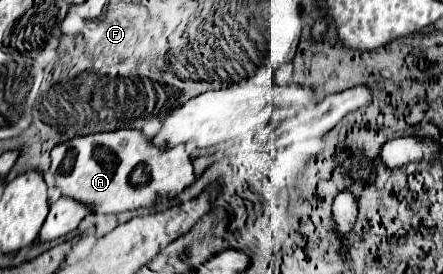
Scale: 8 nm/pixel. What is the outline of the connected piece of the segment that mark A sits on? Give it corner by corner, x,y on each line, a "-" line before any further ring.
141,129
91,133
55,145
51,151
51,173
65,197
89,205
93,213
121,213
149,207
157,199
173,199
195,181
191,157
183,145
153,149
149,135

